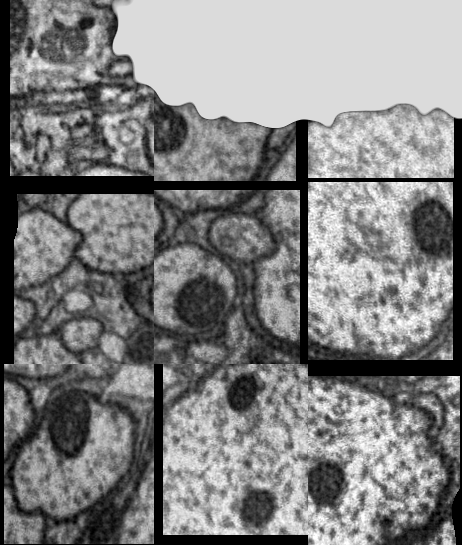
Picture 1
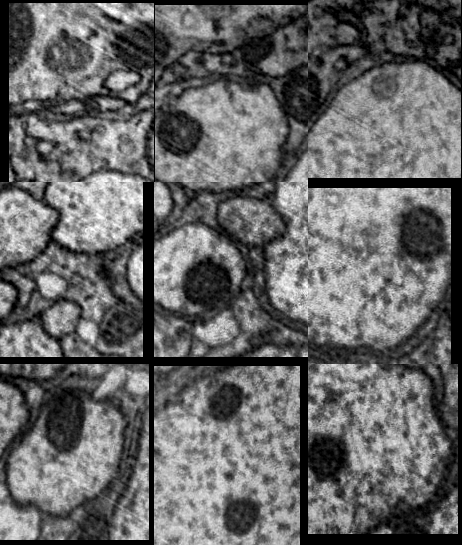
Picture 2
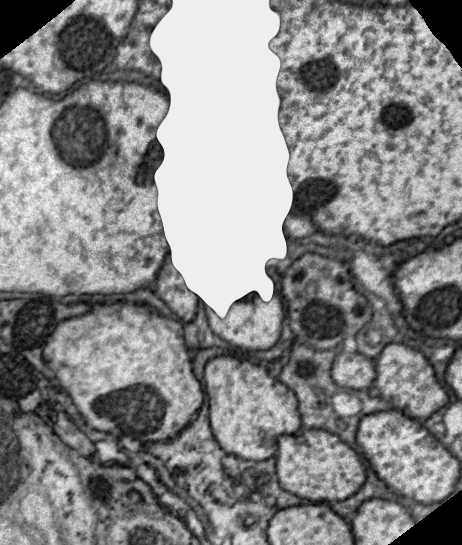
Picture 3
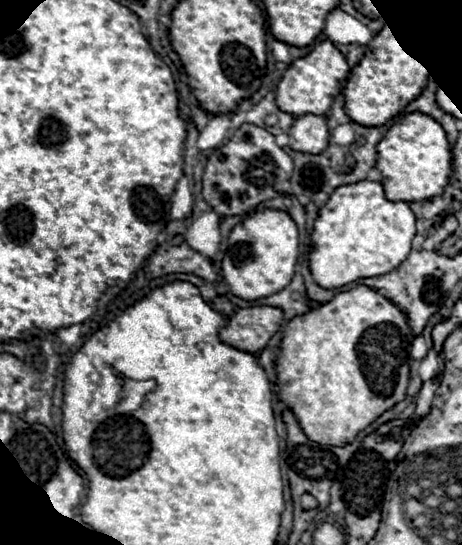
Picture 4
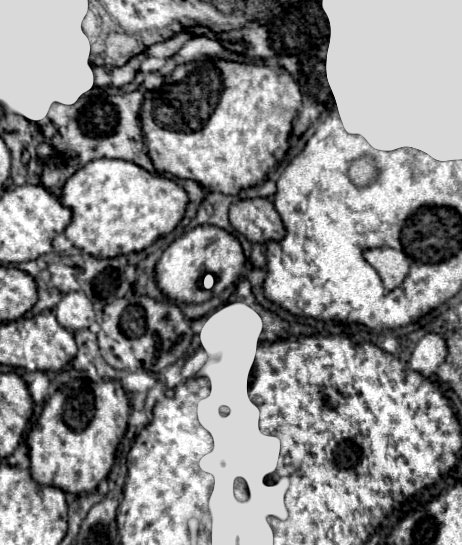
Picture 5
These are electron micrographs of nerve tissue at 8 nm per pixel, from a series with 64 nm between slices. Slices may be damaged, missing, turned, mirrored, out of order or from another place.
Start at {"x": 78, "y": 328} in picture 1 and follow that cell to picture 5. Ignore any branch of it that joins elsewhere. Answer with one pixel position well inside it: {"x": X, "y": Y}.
{"x": 74, "y": 312}

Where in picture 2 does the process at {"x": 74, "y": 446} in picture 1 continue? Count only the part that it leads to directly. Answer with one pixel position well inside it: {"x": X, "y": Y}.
{"x": 68, "y": 458}

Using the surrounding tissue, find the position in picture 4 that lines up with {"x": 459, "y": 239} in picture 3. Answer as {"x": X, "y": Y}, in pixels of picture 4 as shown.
{"x": 172, "y": 51}

